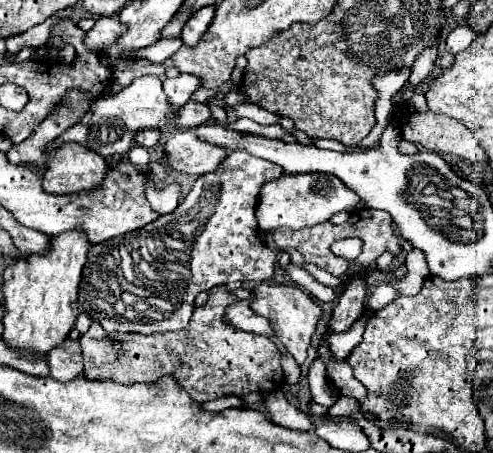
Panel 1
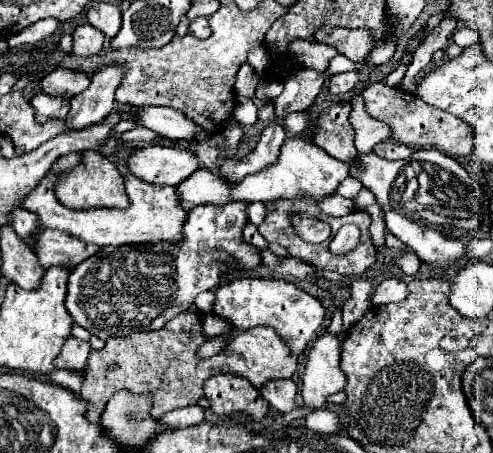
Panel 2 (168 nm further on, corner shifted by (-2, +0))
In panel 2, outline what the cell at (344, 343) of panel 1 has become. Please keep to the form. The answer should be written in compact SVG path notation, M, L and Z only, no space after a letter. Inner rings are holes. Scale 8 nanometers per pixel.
M325 333L319 337L311 351L309 361L303 375L303 407L293 409L295 419L305 417L305 413L311 413L325 405L327 395L343 391L345 387L345 375L339 369L339 357L341 357L341 343L345 339L343 335L329 335Z

